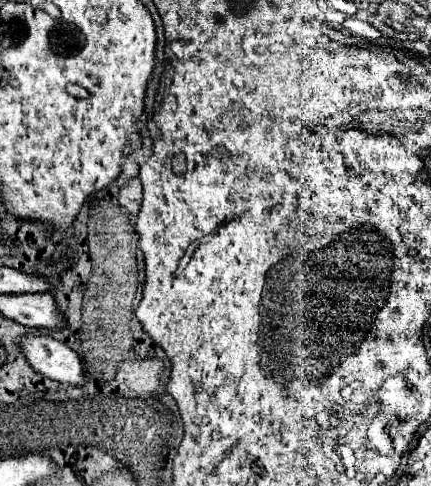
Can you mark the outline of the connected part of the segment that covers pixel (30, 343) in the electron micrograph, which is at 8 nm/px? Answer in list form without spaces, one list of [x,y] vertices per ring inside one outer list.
[[[24,335],[18,337],[18,347],[34,371],[60,383],[84,385],[82,361],[68,345],[52,337]]]

